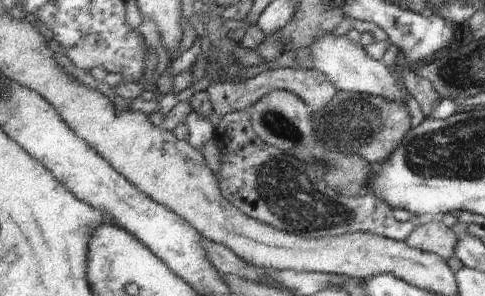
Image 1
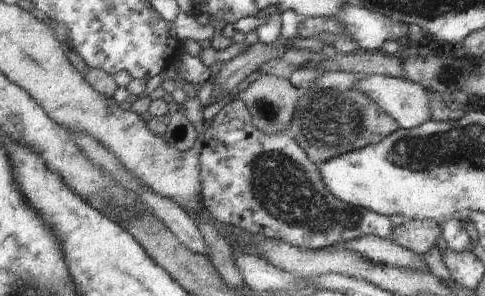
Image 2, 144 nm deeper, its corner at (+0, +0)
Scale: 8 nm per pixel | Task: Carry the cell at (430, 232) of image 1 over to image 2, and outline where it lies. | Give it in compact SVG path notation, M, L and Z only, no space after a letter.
M409 220L393 230L389 236L391 242L415 252L415 254L427 254L431 248L437 246L437 240L441 236L439 220Z

